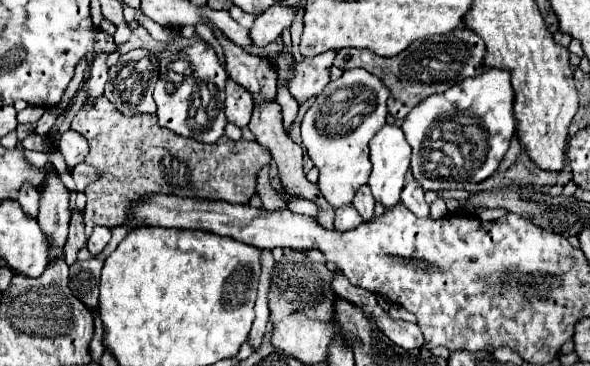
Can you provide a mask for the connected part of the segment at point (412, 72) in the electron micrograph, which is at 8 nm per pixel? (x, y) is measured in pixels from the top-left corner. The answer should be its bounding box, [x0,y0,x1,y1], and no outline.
[333,27,485,119]

